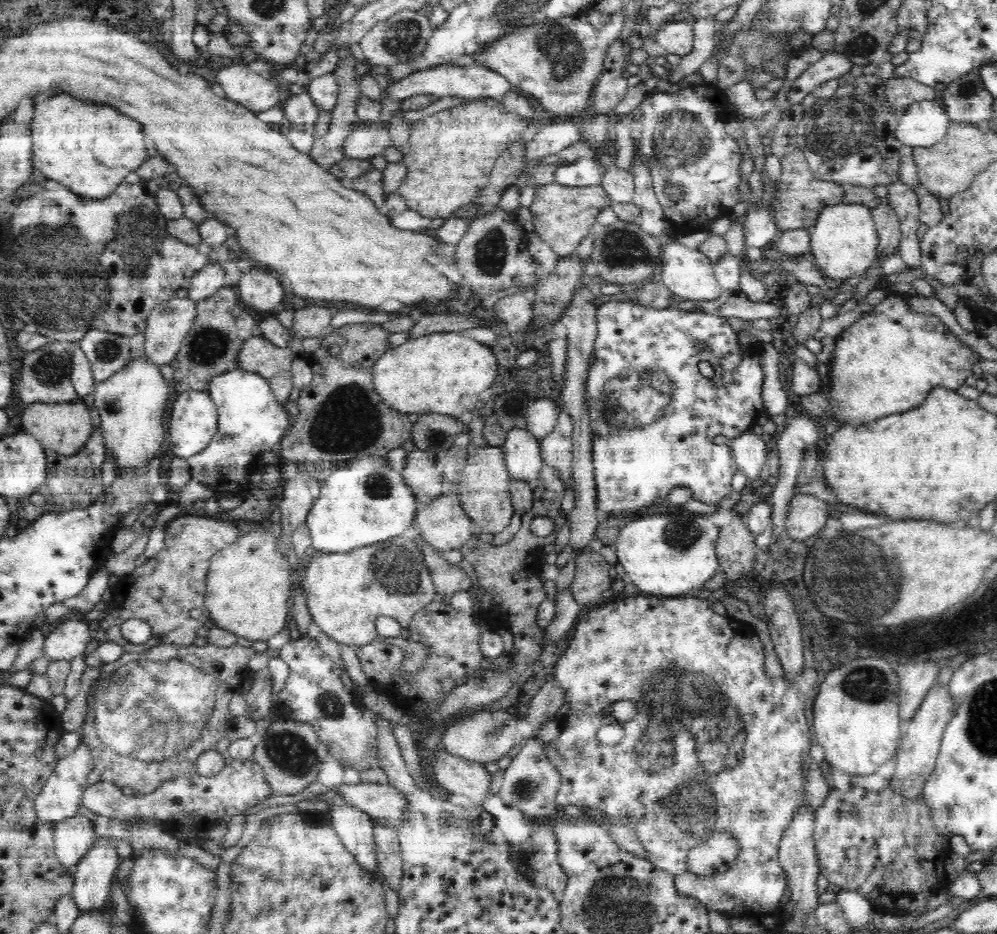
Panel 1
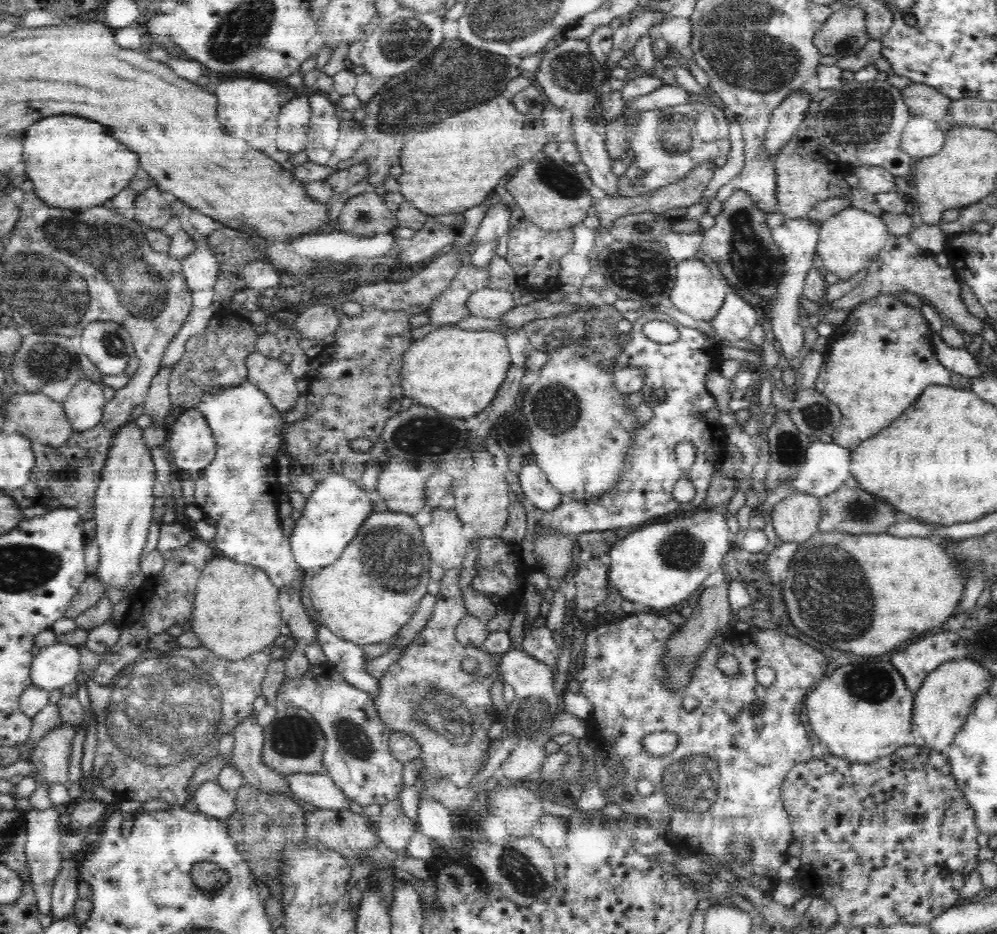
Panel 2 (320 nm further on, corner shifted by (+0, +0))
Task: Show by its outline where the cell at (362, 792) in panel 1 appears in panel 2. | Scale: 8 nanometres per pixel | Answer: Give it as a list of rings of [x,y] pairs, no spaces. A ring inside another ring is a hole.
[[[296,773],[286,775],[285,779],[293,796],[301,802],[308,802],[315,808],[348,809],[349,798],[329,774]]]

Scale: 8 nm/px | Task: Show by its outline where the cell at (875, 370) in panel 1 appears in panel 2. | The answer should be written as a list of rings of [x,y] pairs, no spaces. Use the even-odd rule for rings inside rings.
[[[890,295],[875,296],[850,311],[848,320],[836,326],[829,336],[827,353],[828,357],[820,368],[815,389],[826,395],[840,409],[842,419],[840,426],[832,434],[833,443],[848,448],[851,452],[864,440],[890,426],[900,414],[904,414],[927,386],[969,388],[968,376],[952,372],[940,364],[933,347],[932,331],[921,311]]]

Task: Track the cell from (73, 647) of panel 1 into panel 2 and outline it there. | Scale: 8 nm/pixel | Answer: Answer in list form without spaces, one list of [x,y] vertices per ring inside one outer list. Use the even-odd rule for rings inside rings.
[[[56,641],[53,645],[41,648],[39,654],[33,656],[30,667],[31,684],[48,691],[62,689],[75,680],[78,670],[80,670],[78,647]]]

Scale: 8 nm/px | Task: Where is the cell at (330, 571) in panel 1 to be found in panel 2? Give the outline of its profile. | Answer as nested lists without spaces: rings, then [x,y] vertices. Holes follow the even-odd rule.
[[[375,512],[360,525],[340,558],[316,571],[309,585],[312,606],[322,622],[341,639],[359,645],[390,640],[409,622],[427,593],[428,584],[432,584],[429,560],[421,527],[412,515]]]

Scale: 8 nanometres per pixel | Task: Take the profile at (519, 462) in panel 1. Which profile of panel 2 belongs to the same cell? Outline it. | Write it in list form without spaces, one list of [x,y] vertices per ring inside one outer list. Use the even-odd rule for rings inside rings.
[[[529,455],[522,471],[519,473],[520,483],[525,501],[530,506],[545,512],[557,510],[562,504],[562,495],[547,480],[544,472],[536,463],[536,456]]]

